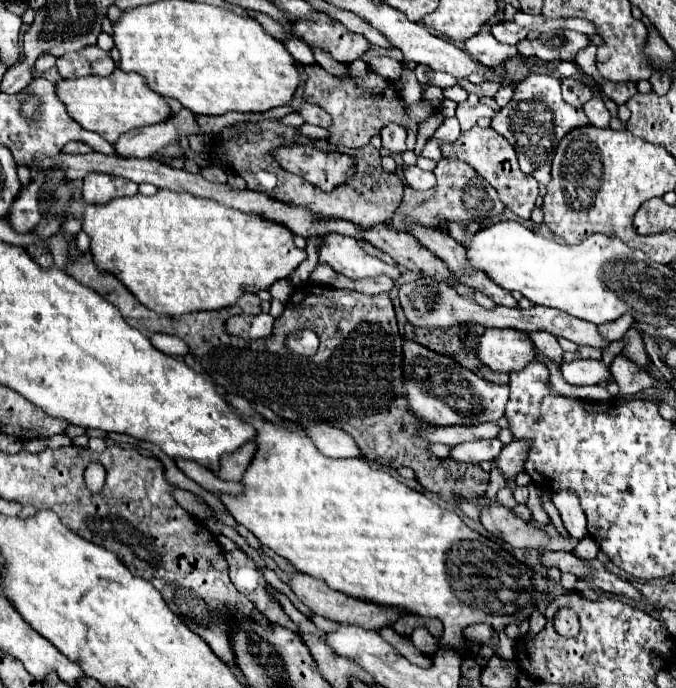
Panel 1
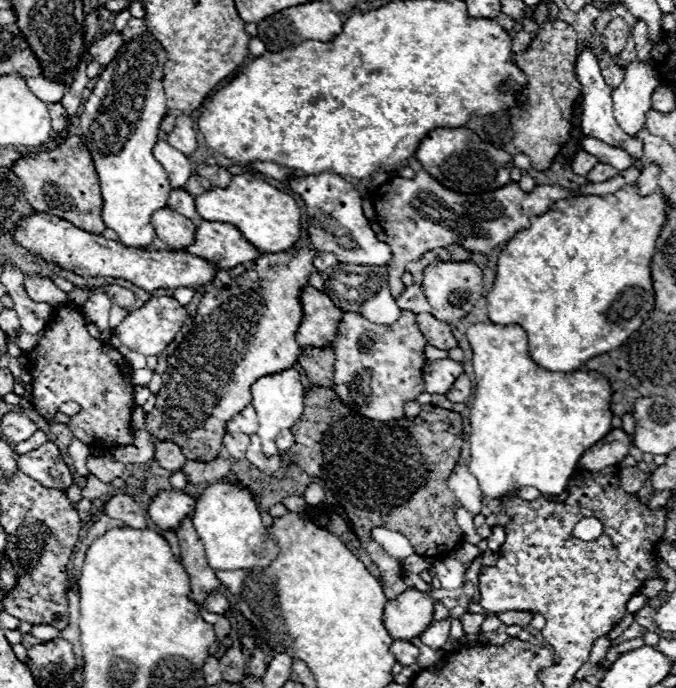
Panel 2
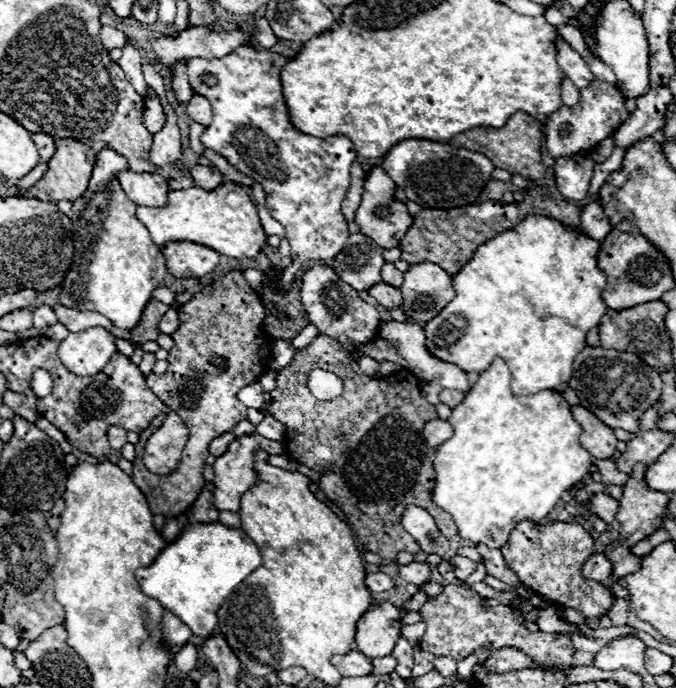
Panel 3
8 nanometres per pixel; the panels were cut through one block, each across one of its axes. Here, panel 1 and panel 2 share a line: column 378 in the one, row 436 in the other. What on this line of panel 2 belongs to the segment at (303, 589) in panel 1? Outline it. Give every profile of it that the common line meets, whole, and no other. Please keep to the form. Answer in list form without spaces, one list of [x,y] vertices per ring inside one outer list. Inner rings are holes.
[[[612,428],[604,440],[596,442],[592,448],[588,448],[588,452],[584,452],[578,466],[586,470],[602,470],[606,466],[620,464],[628,456],[630,440],[632,438],[624,430]]]

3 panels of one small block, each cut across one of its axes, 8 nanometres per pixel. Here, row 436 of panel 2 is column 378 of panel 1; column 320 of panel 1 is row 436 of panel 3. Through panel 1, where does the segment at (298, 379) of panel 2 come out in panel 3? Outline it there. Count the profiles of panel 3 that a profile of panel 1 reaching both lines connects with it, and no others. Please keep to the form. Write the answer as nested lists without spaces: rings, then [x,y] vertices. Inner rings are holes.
[[[248,434],[248,436],[236,438],[228,446],[228,452],[224,456],[218,456],[216,462],[212,464],[212,468],[214,468],[214,486],[216,486],[216,490],[214,490],[214,506],[218,510],[238,512],[242,494],[258,484],[258,474],[254,470],[254,452],[258,448],[264,450],[266,454],[282,454],[284,452],[284,444],[282,442],[274,442],[274,440],[268,440],[268,438],[262,438],[260,434]]]

